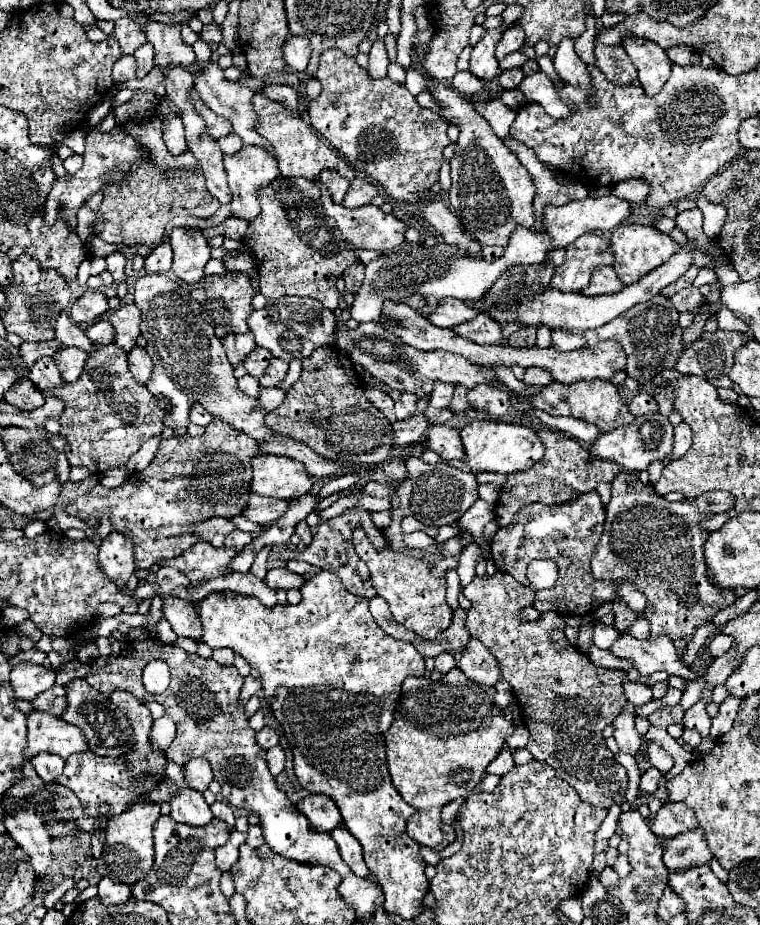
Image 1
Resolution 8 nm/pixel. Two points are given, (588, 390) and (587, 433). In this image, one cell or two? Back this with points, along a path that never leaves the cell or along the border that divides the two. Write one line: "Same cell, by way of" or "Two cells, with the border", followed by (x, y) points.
Two cells, with the border (533, 410), (540, 409), (552, 416), (577, 418), (600, 427), (602, 433)

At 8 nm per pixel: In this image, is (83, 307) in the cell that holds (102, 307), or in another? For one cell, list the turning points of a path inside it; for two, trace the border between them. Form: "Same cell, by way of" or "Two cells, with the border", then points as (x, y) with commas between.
Same cell, by way of (92, 303)

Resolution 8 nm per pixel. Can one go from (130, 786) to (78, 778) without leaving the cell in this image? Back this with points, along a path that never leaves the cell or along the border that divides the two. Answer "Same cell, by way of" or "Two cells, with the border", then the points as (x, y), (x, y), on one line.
Same cell, by way of (116, 799)

